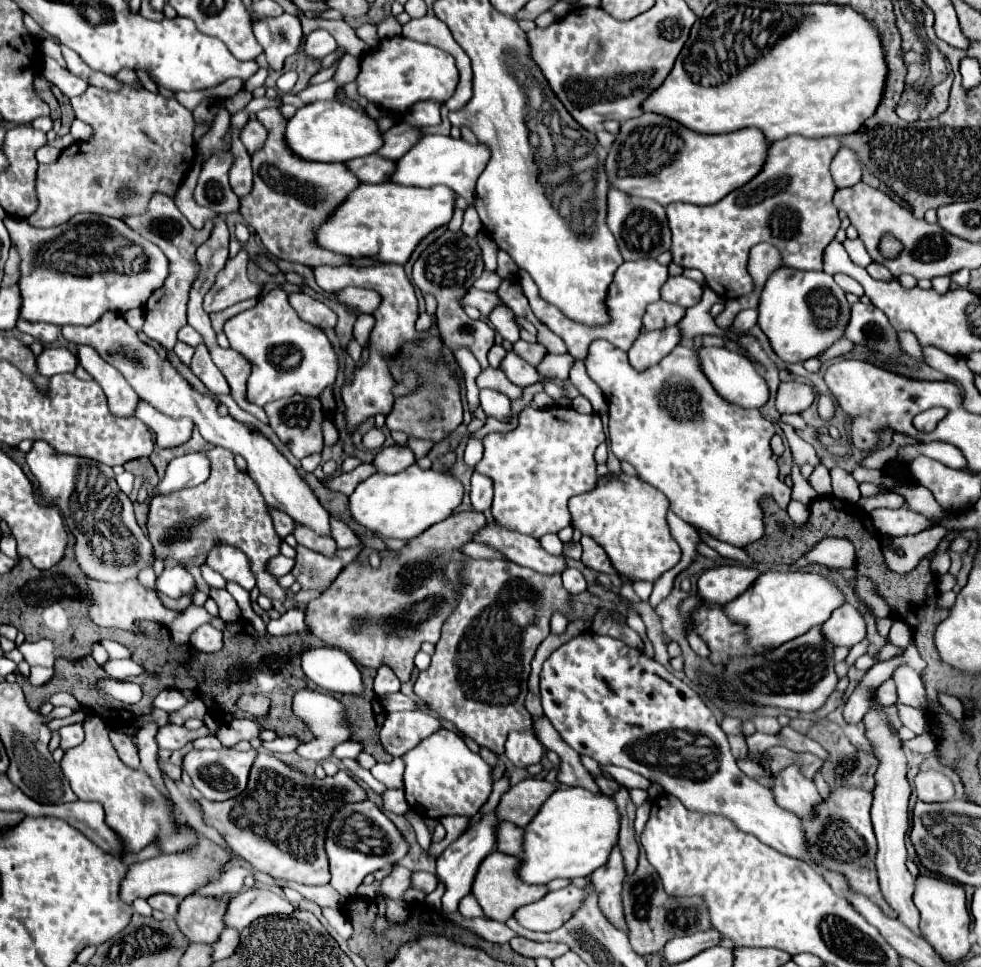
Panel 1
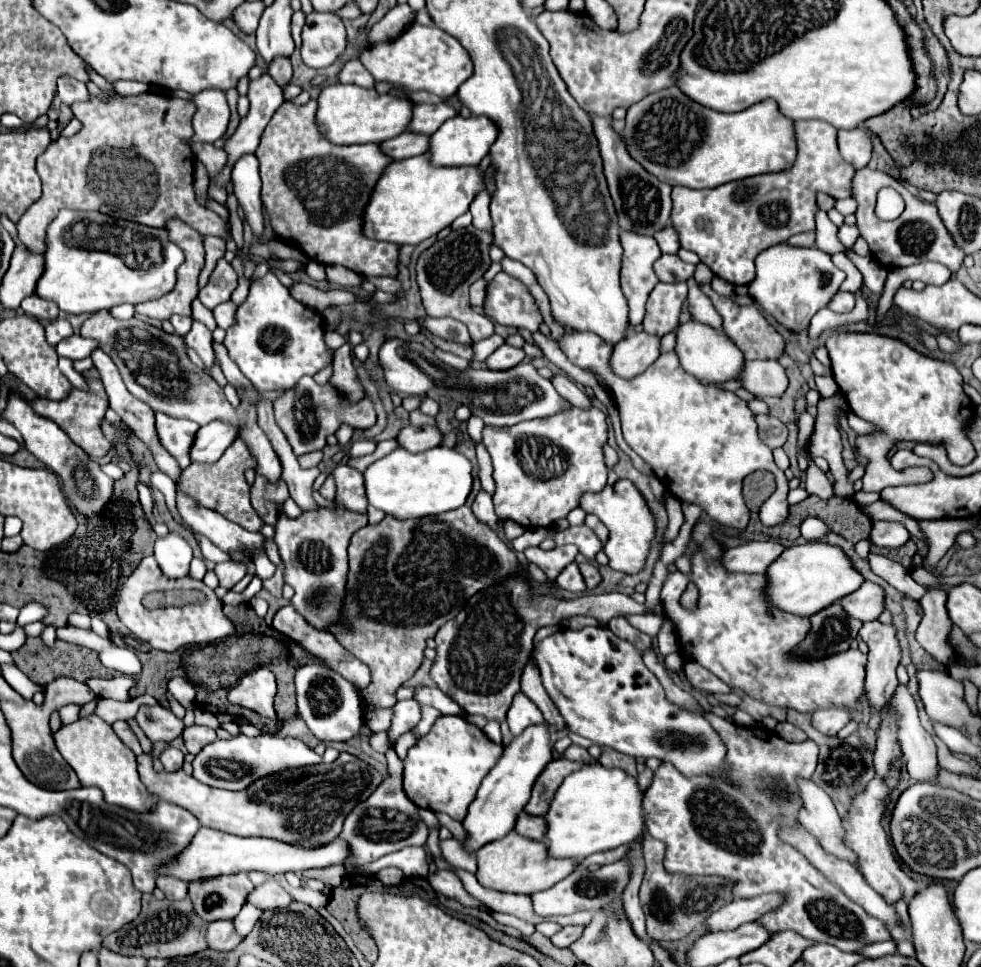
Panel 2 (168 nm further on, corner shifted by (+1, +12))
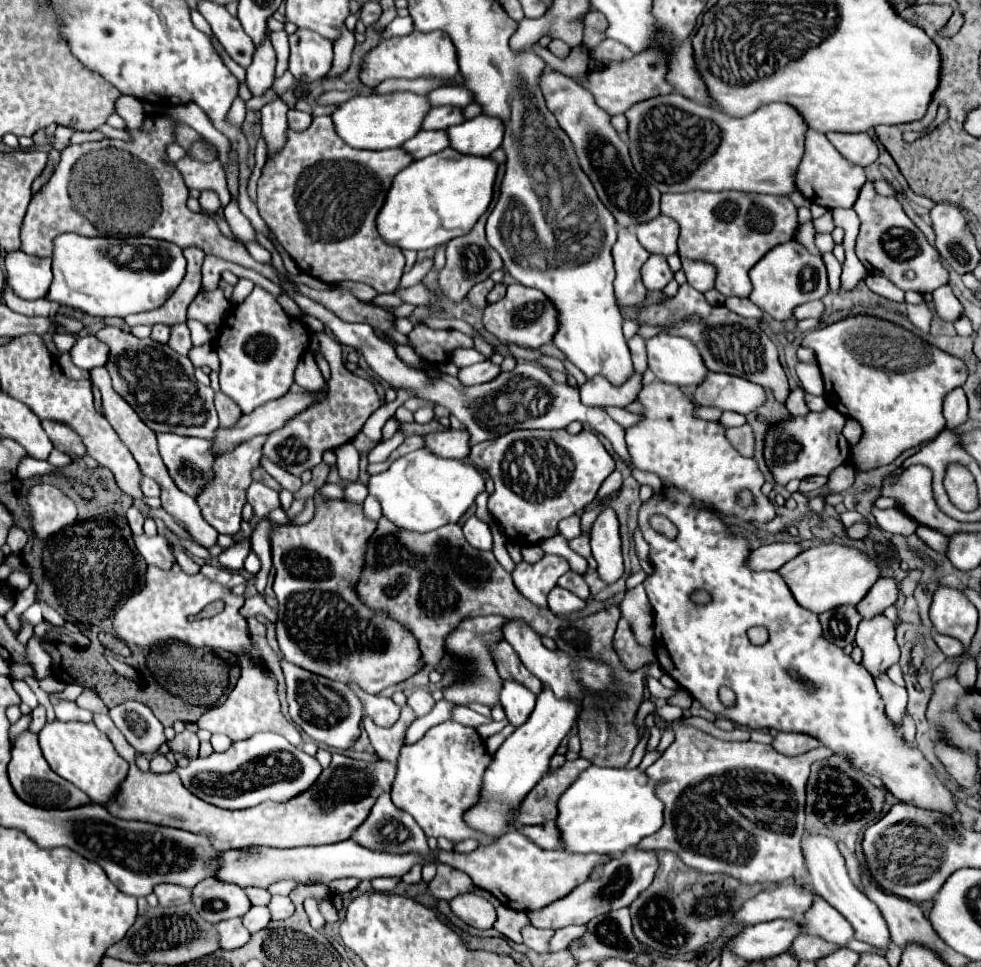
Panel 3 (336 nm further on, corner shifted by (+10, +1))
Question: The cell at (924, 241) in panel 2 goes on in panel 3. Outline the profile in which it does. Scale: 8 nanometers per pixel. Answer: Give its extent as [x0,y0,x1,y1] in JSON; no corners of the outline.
[853,182,949,294]

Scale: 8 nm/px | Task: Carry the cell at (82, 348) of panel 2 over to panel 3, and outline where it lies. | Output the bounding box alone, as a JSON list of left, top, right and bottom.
[71,336,109,370]

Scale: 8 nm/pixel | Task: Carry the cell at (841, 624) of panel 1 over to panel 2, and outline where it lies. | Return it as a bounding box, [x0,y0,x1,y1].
[838,581,884,621]

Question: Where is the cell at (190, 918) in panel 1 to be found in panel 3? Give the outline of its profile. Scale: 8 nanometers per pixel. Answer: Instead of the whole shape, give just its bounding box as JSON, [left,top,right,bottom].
[193,878,251,922]

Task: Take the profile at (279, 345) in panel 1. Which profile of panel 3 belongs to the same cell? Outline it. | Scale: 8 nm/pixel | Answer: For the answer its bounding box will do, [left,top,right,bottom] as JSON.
[213,286,309,414]

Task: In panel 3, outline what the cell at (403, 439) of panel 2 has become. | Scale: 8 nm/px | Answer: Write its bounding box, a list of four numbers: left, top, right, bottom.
[425,430,471,458]

